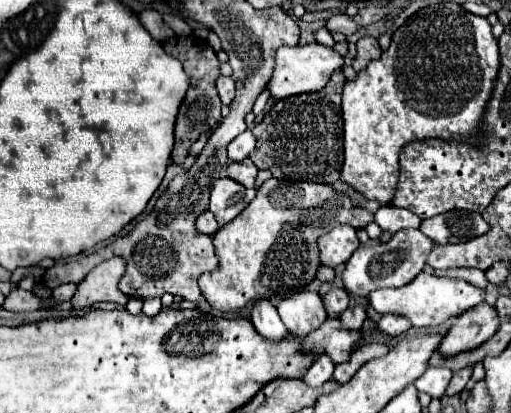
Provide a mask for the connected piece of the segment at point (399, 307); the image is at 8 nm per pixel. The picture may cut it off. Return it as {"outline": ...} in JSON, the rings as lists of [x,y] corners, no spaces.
{"outline":[[[420,272],[410,284],[402,288],[380,288],[368,296],[370,306],[380,312],[380,314],[402,314],[406,316],[416,328],[426,328],[426,326],[440,326],[448,318],[458,316],[474,306],[478,306],[484,300],[484,290],[472,286],[466,280],[458,278],[436,278],[432,274]]]}

